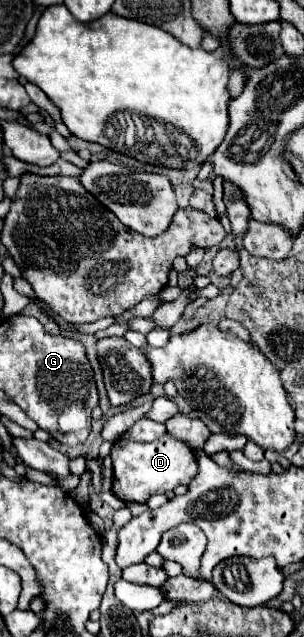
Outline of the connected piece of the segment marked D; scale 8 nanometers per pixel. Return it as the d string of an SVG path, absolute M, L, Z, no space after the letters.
M165 432L153 442L135 442L121 438L111 452L113 460L113 494L123 502L145 504L151 494L165 494L179 484L189 484L197 474L197 456L181 440Z

